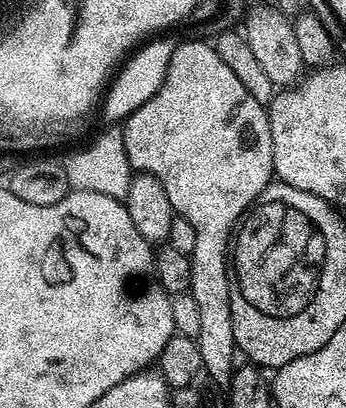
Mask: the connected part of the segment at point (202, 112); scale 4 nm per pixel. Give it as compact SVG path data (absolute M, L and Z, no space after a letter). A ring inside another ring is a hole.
M201 39L194 40L183 43L181 41L176 46L167 66L167 75L163 79L162 86L159 87L151 99L147 100L138 110L125 118L123 121L123 143L127 147L127 159L134 170L138 173L155 175L155 179L159 179L159 183L163 183L163 191L167 191L167 199L171 199L171 207L174 214L187 219L187 223L191 223L191 227L195 227L195 251L191 255L191 277L188 290L188 293L194 297L196 306L199 307L200 312L200 328L195 340L199 347L201 368L204 376L209 376L215 384L225 387L231 381L235 370L233 356L238 356L239 353L237 344L235 343L235 323L231 319L231 291L229 290L231 238L234 236L235 230L238 228L239 222L244 218L249 206L256 201L257 196L274 180L271 123L269 122L266 106L261 105L259 99L255 99L255 95L251 95L251 91L247 91L247 87L243 87L243 83L239 83L239 78L231 72L231 67L227 67L227 63L223 63L223 59L219 59L219 55L213 49L212 44L206 43Z

